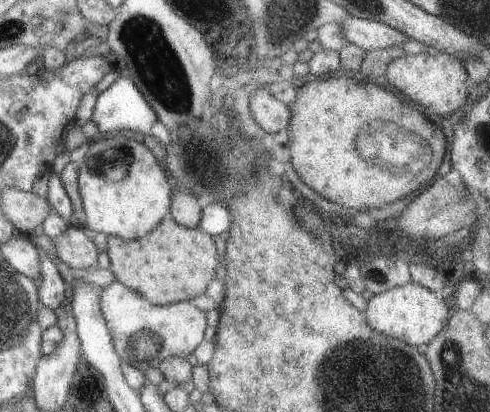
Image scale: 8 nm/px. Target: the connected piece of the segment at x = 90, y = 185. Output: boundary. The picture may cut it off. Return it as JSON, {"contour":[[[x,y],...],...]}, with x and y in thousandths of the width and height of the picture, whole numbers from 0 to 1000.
{"contour":[[[233,328],[186,345],[163,396],[157,442],[173,522],[171,551],[188,570],[210,566],[276,583],[302,568],[337,527],[378,553],[402,553],[412,529],[406,476],[371,464],[371,447],[345,427],[314,374],[267,335]]]}

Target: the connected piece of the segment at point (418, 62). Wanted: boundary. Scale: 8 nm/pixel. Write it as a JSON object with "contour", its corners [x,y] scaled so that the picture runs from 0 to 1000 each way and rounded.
{"contour":[[[867,121],[861,131],[829,129],[800,146],[784,182],[788,194],[837,243],[851,248],[865,272],[886,272],[898,282],[916,282],[922,272],[941,272],[955,260],[959,233],[957,187],[945,148],[931,136],[900,124]]]}

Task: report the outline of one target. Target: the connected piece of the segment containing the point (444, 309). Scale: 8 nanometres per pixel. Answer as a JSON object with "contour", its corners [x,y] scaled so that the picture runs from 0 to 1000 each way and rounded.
{"contour":[[[849,684],[765,711],[743,743],[747,786],[765,806],[820,825],[849,847],[863,847],[878,825],[906,801],[918,765],[916,731],[908,731],[900,709],[890,711]]]}

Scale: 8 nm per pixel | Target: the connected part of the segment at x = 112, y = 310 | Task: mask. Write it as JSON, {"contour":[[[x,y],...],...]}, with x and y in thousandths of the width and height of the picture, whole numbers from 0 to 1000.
{"contour":[[[239,682],[208,701],[202,728],[208,767],[216,777],[216,794],[224,806],[241,871],[247,879],[261,879],[290,905],[304,893],[322,896],[335,874],[355,864],[380,869],[396,859],[418,823],[424,772],[392,731],[337,743],[314,740]]]}

